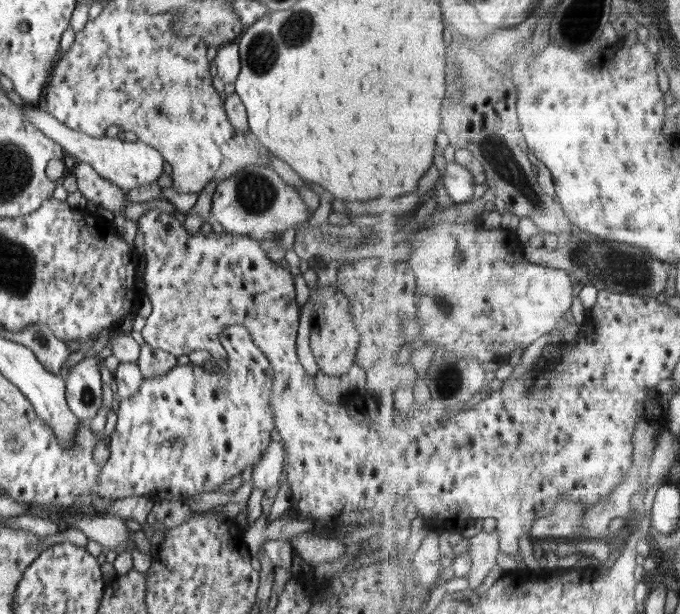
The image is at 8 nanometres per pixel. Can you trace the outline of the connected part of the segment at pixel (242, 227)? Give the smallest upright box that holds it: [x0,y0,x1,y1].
[211,165,312,241]

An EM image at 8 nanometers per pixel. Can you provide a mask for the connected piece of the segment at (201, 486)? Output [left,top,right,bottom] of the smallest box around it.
[96,324,276,500]

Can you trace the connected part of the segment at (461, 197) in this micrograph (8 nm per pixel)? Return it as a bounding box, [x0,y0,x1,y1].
[443,161,478,202]

